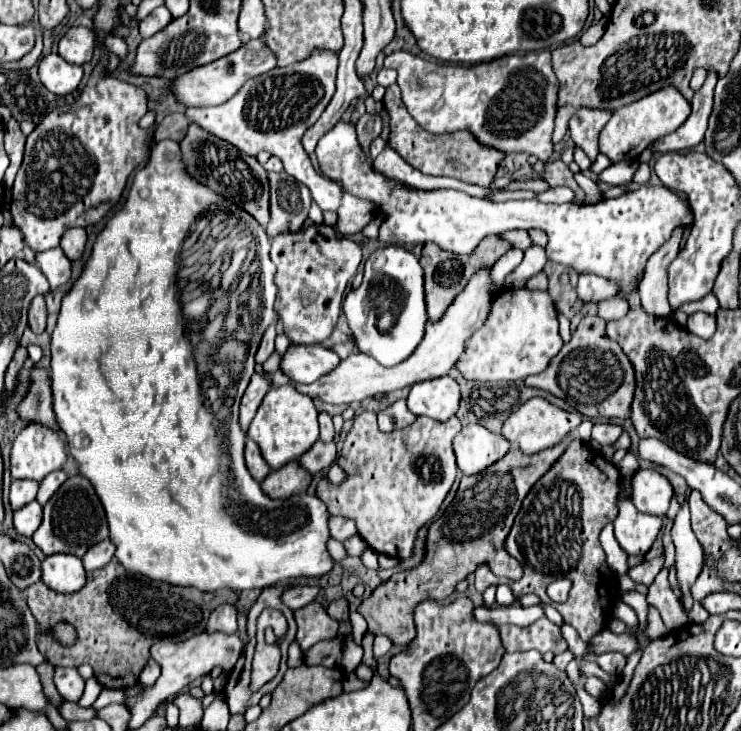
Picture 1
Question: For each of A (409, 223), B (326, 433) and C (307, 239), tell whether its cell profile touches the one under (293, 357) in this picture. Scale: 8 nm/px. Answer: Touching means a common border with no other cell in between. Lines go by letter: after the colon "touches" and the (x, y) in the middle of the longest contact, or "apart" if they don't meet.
A: apart
B: apart
C: touches (308, 344)

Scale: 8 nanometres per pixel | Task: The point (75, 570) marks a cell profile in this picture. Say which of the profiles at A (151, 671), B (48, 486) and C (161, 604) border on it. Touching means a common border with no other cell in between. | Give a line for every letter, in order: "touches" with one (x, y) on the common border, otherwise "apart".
A: apart
B: apart
C: touches (65, 592)

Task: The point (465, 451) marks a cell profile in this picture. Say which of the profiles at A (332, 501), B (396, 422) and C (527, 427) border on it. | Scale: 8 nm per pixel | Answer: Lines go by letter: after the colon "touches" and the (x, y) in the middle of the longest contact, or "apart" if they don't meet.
A: touches (453, 449)
B: apart
C: touches (506, 439)

